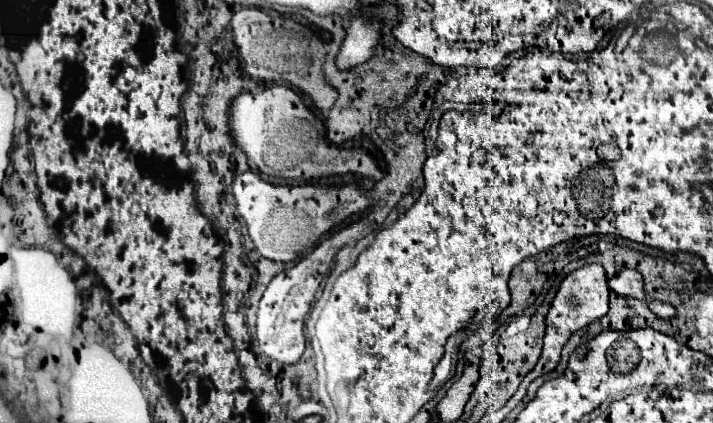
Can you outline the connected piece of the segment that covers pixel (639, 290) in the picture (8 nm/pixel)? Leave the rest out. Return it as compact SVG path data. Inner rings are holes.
M623 270L621 274L617 274L609 280L609 286L617 294L643 298L643 276L637 270Z

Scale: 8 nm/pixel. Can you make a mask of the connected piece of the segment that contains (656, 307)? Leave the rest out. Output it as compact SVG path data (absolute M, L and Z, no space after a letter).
M650 302L649 307L651 311L660 318L672 318L677 315L677 312L670 304L663 304L660 302Z

